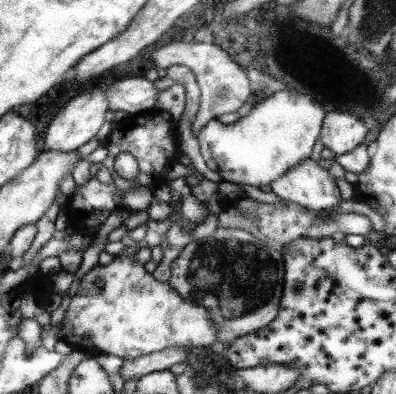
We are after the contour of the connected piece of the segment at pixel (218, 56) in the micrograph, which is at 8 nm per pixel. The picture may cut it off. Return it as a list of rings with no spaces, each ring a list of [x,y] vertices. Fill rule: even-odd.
[[[179,40],[168,45],[159,47],[153,51],[155,68],[167,70],[173,65],[187,67],[195,76],[200,91],[199,108],[191,124],[191,135],[198,138],[200,129],[211,119],[216,119],[222,113],[237,111],[243,103],[251,98],[251,89],[244,68],[233,61],[232,54],[223,51],[212,43],[201,41],[187,41],[183,43]]]

